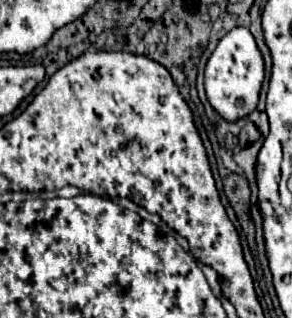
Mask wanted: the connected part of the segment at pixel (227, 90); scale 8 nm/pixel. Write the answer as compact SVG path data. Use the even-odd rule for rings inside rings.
M247 27L231 29L217 43L205 67L205 93L211 107L225 121L239 121L241 117L249 115L257 107L263 75L265 75L263 57L261 57L261 51L257 49L257 43L251 31Z

